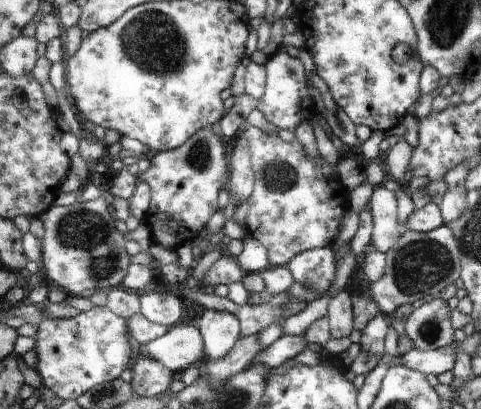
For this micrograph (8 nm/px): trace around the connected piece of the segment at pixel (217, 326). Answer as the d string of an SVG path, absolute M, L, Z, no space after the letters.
M206 308L198 325L206 361L221 360L239 340L240 323L232 313Z

